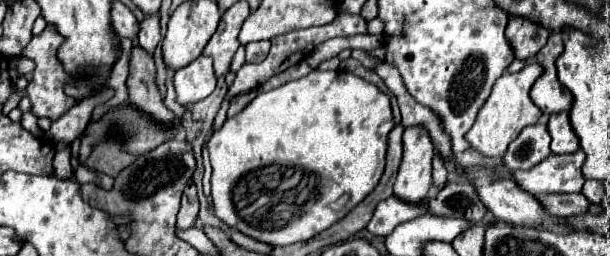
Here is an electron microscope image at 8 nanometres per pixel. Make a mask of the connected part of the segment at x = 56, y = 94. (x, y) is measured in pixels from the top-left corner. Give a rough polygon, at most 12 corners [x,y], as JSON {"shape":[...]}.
{"shape":[[51,27],[21,51],[35,63],[33,115],[57,121],[75,103],[63,93],[61,37]]}

